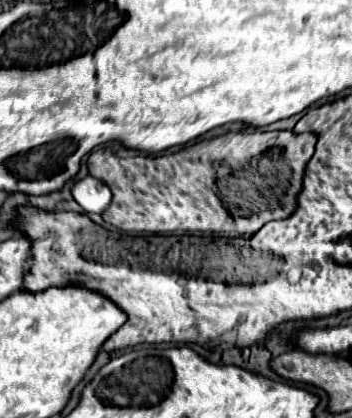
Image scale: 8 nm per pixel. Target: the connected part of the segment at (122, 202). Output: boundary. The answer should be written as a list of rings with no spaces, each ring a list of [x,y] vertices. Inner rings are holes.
[[[271,131],[271,133],[227,133],[217,139],[201,141],[185,147],[179,153],[163,157],[127,157],[119,159],[111,149],[95,149],[87,159],[89,175],[109,185],[113,201],[103,213],[103,219],[111,223],[122,234],[131,236],[157,234],[185,234],[194,231],[211,233],[239,233],[255,235],[265,223],[273,219],[289,217],[297,207],[297,195],[309,159],[313,157],[317,137],[313,133],[295,135],[293,131]],[[269,199],[279,199],[281,217],[269,207]]]

